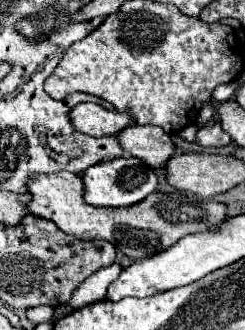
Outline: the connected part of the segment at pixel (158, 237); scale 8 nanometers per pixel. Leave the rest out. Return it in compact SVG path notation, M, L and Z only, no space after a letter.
M73 172L35 176L27 184L27 188L33 194L33 200L29 204L31 214L55 222L63 232L73 234L81 240L107 240L133 260L155 256L187 234L217 230L219 224L229 218L225 204L215 200L201 200L191 192L179 190L153 192L143 200L143 204L125 208L97 208L83 200L83 180Z

